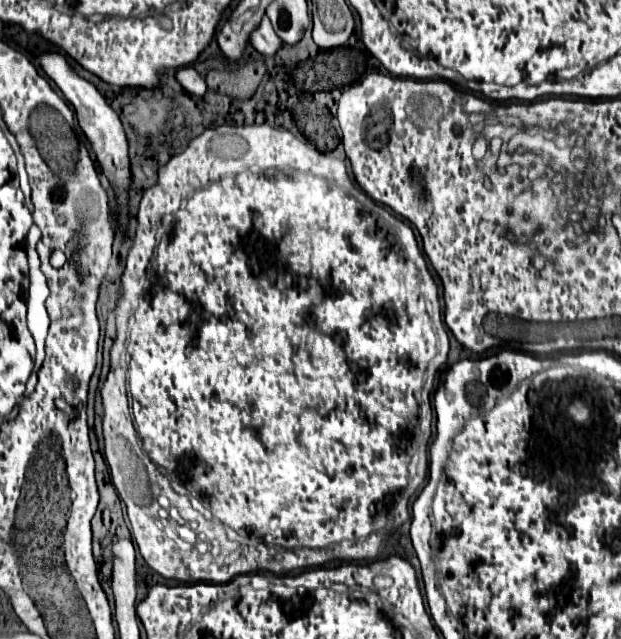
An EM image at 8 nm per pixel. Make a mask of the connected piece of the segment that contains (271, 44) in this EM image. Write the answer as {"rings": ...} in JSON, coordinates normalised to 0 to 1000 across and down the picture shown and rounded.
{"rings":[[[432,25],[422,28],[422,34],[415,38],[415,44],[409,44],[403,50],[403,69],[425,88],[441,88],[444,78],[454,72],[454,63],[444,56]]]}

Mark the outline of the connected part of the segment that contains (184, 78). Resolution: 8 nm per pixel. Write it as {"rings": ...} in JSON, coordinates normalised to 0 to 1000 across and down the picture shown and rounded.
{"rings":[[[296,103],[290,110],[283,110],[283,125],[293,131],[296,141],[303,141],[306,147],[316,147],[316,150],[329,150],[332,144],[332,128],[329,122],[309,106],[309,103]]]}

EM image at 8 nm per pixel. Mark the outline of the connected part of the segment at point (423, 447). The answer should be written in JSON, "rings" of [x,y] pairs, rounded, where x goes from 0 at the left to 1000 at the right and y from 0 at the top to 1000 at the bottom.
{"rings":[[[432,194],[335,200],[322,213],[309,216],[296,238],[277,244],[254,266],[254,285],[232,300],[225,316],[222,357],[203,401],[195,432],[196,454],[187,469],[187,532],[177,548],[177,582],[161,607],[167,638],[164,676],[167,714],[177,729],[180,757],[193,782],[200,782],[206,792],[213,845],[222,851],[235,883],[264,905],[354,914],[370,911],[386,898],[415,892],[461,898],[477,889],[519,886],[531,876],[604,876],[622,836],[614,833],[615,826],[628,839],[660,812],[660,779],[688,743],[689,695],[696,684],[692,617],[704,584],[718,573],[725,548],[702,441],[686,416],[663,357],[638,335],[615,341],[615,335],[625,332],[596,313],[580,294],[567,291],[554,257],[535,254],[509,235],[506,241],[496,241],[490,225],[493,219],[477,216],[464,203],[444,203]]]}

